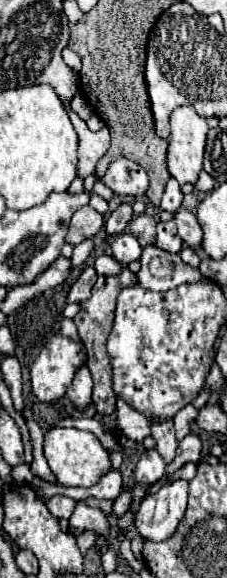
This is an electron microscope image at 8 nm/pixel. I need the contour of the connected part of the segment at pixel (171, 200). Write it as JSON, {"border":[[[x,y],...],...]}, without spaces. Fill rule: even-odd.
{"border":[[[170,179],[168,185],[166,185],[166,191],[164,191],[164,195],[162,195],[160,209],[162,209],[162,211],[168,211],[168,213],[174,213],[174,211],[180,207],[182,197],[184,197],[184,195],[182,195],[182,191],[180,191],[180,183],[174,181],[174,179]]]}

